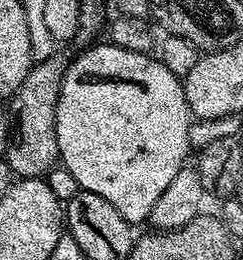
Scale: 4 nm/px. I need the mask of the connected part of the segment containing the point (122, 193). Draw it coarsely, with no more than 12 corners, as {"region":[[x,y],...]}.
{"region":[[107,41],[65,68],[57,154],[144,224],[186,166],[182,80]]}

